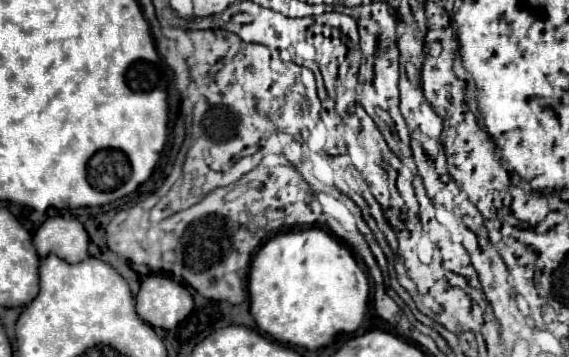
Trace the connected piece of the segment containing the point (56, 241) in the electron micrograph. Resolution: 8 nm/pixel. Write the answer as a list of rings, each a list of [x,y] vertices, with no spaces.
[[[52,217],[34,235],[40,257],[58,255],[68,263],[80,263],[88,257],[88,233],[78,219]]]

